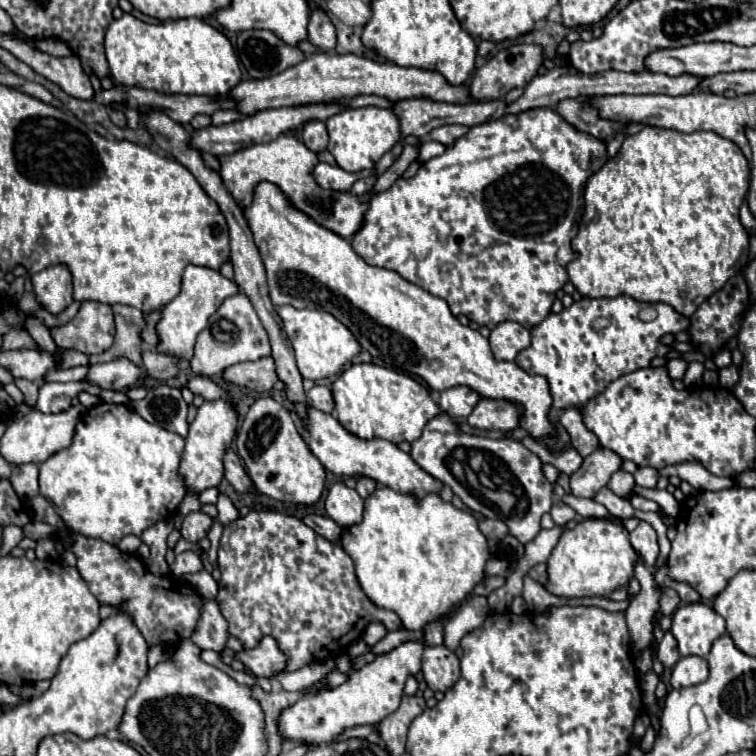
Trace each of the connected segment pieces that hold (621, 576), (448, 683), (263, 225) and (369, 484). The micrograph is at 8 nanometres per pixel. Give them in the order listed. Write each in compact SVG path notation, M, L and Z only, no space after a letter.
M589 517L585 521L579 521L571 531L563 533L559 543L555 545L547 561L549 581L545 583L545 587L559 597L607 595L631 581L633 567L637 563L641 563L641 557L631 547L629 531L625 529L621 519L615 521L611 517Z
M433 645L423 651L421 671L425 675L427 685L433 691L451 689L457 683L457 679L461 677L457 655L443 645Z
M261 181L253 189L253 201L249 207L243 207L243 217L253 233L255 245L259 249L259 255L267 269L267 283L269 283L269 297L273 305L293 305L295 309L319 309L331 313L335 319L339 319L349 331L355 335L359 345L369 351L373 357L383 359L387 365L401 369L407 375L421 377L431 389L445 391L457 385L467 385L473 391L477 391L485 399L507 399L521 403L525 407L521 427L531 433L535 439L545 439L547 435L553 435L553 439L545 439L543 445L551 449L555 445L555 431L549 423L549 409L553 405L549 385L539 375L525 373L517 363L509 361L497 361L489 349L487 337L483 337L479 331L465 327L457 321L457 317L451 315L447 303L419 285L403 279L397 271L381 269L367 265L353 249L347 239L341 235L321 227L315 223L309 215L293 207L289 197L273 183Z
M361 477L361 479L357 481L355 491L357 491L363 499L367 499L367 497L375 491L375 481L373 481L373 479L369 479L369 477Z

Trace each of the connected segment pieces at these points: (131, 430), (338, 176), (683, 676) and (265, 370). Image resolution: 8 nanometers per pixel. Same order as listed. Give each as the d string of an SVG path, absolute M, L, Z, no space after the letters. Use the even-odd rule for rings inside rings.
M95 405L85 411L81 421L77 423L73 443L39 465L41 495L55 505L57 515L75 533L117 545L125 535L139 537L147 527L155 525L161 519L167 519L177 511L185 495L185 483L179 475L183 447L183 437L159 425L147 423L127 405Z
M319 163L313 171L313 177L317 181L317 185L321 189L331 189L331 191L349 191L351 185L365 177L375 175L375 170L369 169L358 173L350 173L349 171L343 171L341 167L331 167L327 163Z
M689 655L689 657L681 657L671 673L671 685L675 689L679 687L689 687L689 685L697 685L701 681L705 681L709 677L709 669L707 669L707 661L699 655Z
M263 357L259 361L247 361L247 363L235 363L223 371L223 379L227 383L235 383L259 393L271 391L273 383L277 381L273 357Z

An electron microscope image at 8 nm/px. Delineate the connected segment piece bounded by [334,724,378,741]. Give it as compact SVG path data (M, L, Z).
M365 725L358 726L350 729L346 729L343 733L341 733L334 741L343 741L350 738L367 738L367 736L371 733L371 730L377 730L377 725Z

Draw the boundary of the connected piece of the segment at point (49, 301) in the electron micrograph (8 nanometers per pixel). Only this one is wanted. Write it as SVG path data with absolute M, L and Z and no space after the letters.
M53 265L33 275L37 299L51 313L61 313L73 301L73 281L65 265Z

